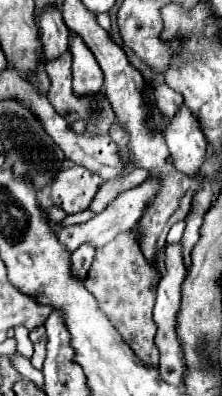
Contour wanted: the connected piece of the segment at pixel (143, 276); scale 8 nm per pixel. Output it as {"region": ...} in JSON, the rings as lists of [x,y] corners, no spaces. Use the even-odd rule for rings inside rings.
{"region":[[[133,231],[121,233],[121,237],[115,237],[109,245],[97,249],[93,265],[89,269],[89,275],[85,279],[85,289],[97,297],[97,303],[101,305],[101,311],[117,325],[117,331],[121,337],[125,337],[127,345],[137,353],[139,359],[143,359],[147,365],[153,365],[157,369],[159,365],[159,351],[153,343],[155,339],[155,323],[153,323],[153,305],[155,305],[155,273],[145,261],[137,235]]]}

